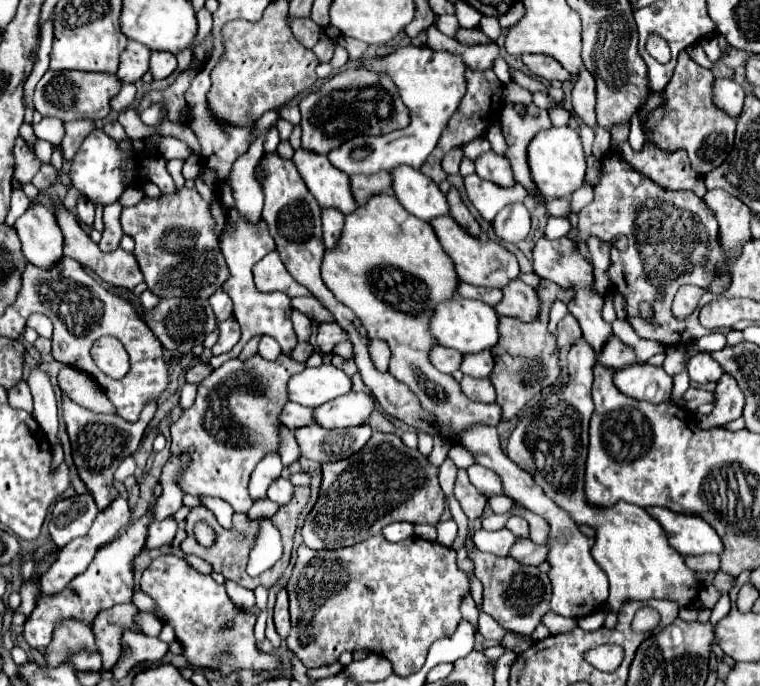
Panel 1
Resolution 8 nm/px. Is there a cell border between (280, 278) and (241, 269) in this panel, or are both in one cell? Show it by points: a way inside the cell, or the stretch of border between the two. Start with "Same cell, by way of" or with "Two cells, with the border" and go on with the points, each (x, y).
Two cells, with the border (276, 250), (267, 254), (254, 265), (252, 269), (254, 283), (257, 290), (261, 292), (284, 292), (292, 299)

